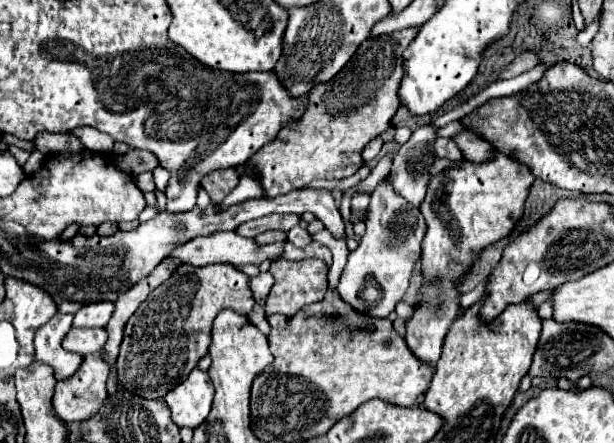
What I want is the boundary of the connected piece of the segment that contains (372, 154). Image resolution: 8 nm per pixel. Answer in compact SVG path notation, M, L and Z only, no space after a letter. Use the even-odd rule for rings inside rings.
M375 137L373 141L369 141L369 143L365 145L365 149L363 149L363 161L365 161L365 163L369 163L371 159L375 159L375 157L377 157L377 153L381 151L381 145L383 145L381 137Z

